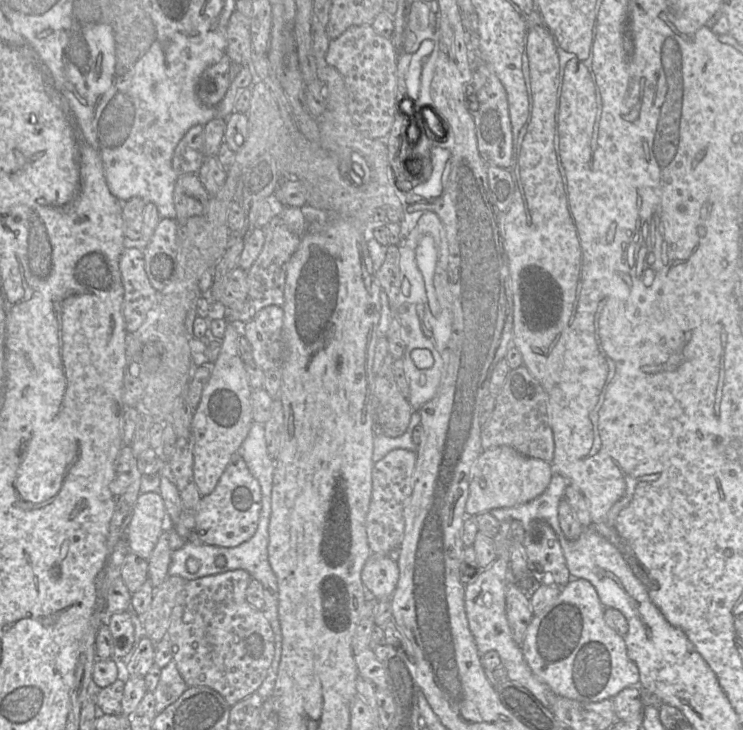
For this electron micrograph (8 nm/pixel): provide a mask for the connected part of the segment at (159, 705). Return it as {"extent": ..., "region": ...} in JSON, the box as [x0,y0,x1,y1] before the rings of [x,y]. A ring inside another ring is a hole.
{"extent":[152,660,188,714],"region":[[[173,660],[161,668],[158,684],[152,692],[156,701],[157,714],[175,702],[187,688],[188,685],[183,680]]]}

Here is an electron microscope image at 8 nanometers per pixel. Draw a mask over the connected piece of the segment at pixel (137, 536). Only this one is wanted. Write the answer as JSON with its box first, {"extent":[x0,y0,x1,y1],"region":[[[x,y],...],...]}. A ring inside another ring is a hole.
{"extent":[126,493,168,560],"region":[[[159,493],[140,494],[126,529],[129,551],[147,560],[164,532],[168,519],[163,498]]]}

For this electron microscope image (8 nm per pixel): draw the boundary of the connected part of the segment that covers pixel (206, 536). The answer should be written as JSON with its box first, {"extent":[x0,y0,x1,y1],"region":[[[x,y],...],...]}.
{"extent":[194,453,262,548],"region":[[[235,453],[214,491],[203,496],[195,515],[194,538],[217,547],[232,548],[249,540],[256,532],[262,510],[262,491],[245,460]]]}

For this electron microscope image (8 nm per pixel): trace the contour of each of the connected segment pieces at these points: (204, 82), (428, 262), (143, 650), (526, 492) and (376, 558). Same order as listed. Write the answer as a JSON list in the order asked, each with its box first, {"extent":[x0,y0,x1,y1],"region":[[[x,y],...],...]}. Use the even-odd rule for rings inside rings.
[{"extent":[196,54,231,107],"region":[[[225,54],[200,75],[196,84],[196,95],[203,105],[217,107],[225,97],[231,84],[230,63],[230,58]]]},{"extent":[415,235,439,315],"region":[[[423,235],[416,246],[415,258],[419,271],[422,274],[428,306],[433,315],[439,313],[439,302],[433,284],[434,273],[437,265],[438,251],[435,241],[430,235]]]},{"extent":[116,636,155,679],"region":[[[141,636],[135,643],[132,651],[121,661],[116,661],[119,667],[119,678],[125,679],[129,676],[144,677],[154,665],[155,643],[147,636]]]},{"extent":[466,447,554,516],"region":[[[511,447],[483,450],[471,470],[466,513],[468,516],[475,516],[532,501],[547,489],[554,473],[551,463],[525,456]]]},{"extent":[361,555,399,600],"region":[[[372,555],[362,569],[361,580],[376,600],[388,600],[399,580],[398,563],[388,555]]]}]

